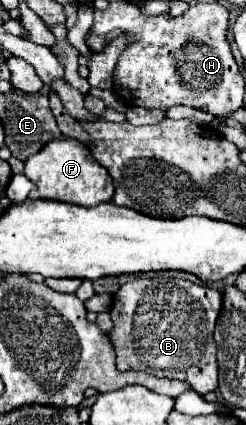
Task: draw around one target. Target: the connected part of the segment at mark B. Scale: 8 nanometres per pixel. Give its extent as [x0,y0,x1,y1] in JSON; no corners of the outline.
[111,278,223,396]

